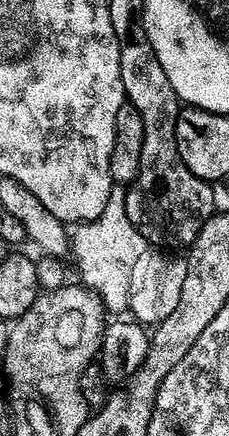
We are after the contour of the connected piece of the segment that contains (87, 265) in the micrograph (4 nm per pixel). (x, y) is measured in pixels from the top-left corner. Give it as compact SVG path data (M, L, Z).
M113 187L106 202L106 210L102 210L96 220L75 225L70 232L70 254L76 258L76 266L80 270L79 283L96 293L108 310L123 309L128 304L133 267L142 252L150 248L148 241L142 238L142 234L138 234L126 214L124 194L123 187Z

